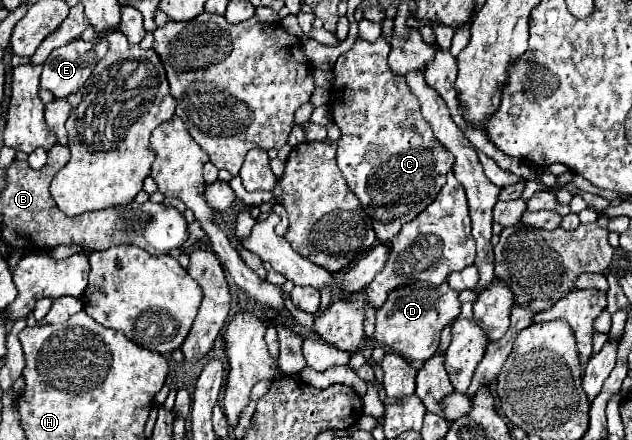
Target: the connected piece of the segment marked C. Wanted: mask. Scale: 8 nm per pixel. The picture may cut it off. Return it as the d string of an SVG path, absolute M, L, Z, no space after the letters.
M358 39L352 49L338 57L334 65L334 85L330 95L330 111L334 123L340 127L342 137L338 141L338 167L348 187L356 193L366 215L372 219L378 241L386 243L398 235L400 227L422 213L438 195L446 183L446 173L454 165L454 155L448 153L432 135L428 121L420 113L420 103L410 91L404 77L392 75L388 67L390 43L376 39L374 43Z

